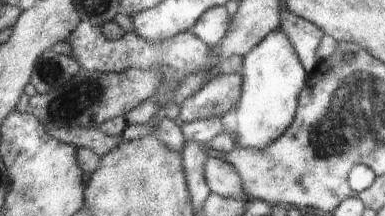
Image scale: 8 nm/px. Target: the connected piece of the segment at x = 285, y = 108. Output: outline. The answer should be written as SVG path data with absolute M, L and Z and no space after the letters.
M279 26L243 56L239 74L242 90L236 105L237 127L233 137L243 148L265 149L291 125L308 73L289 36Z

